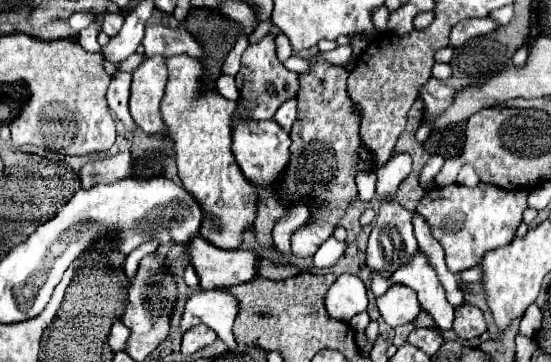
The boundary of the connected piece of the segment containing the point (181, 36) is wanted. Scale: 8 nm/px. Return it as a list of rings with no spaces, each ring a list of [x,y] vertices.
[[[148,25],[146,37],[142,39],[142,45],[146,49],[146,55],[190,55],[190,57],[202,57],[202,47],[194,41],[194,37],[182,27],[182,29],[170,29],[164,25]]]

